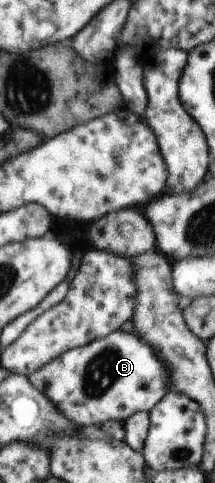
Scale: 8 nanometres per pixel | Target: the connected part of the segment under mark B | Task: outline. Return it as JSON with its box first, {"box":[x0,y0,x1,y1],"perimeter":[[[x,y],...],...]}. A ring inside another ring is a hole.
{"box":[27,329,170,427],"perimeter":[[[120,329],[90,344],[69,350],[27,375],[34,388],[45,394],[46,398],[57,407],[58,412],[78,427],[89,427],[108,421],[124,422],[137,412],[150,412],[152,407],[170,392],[169,376],[169,369],[150,345],[140,340],[134,332],[126,333]]]}

